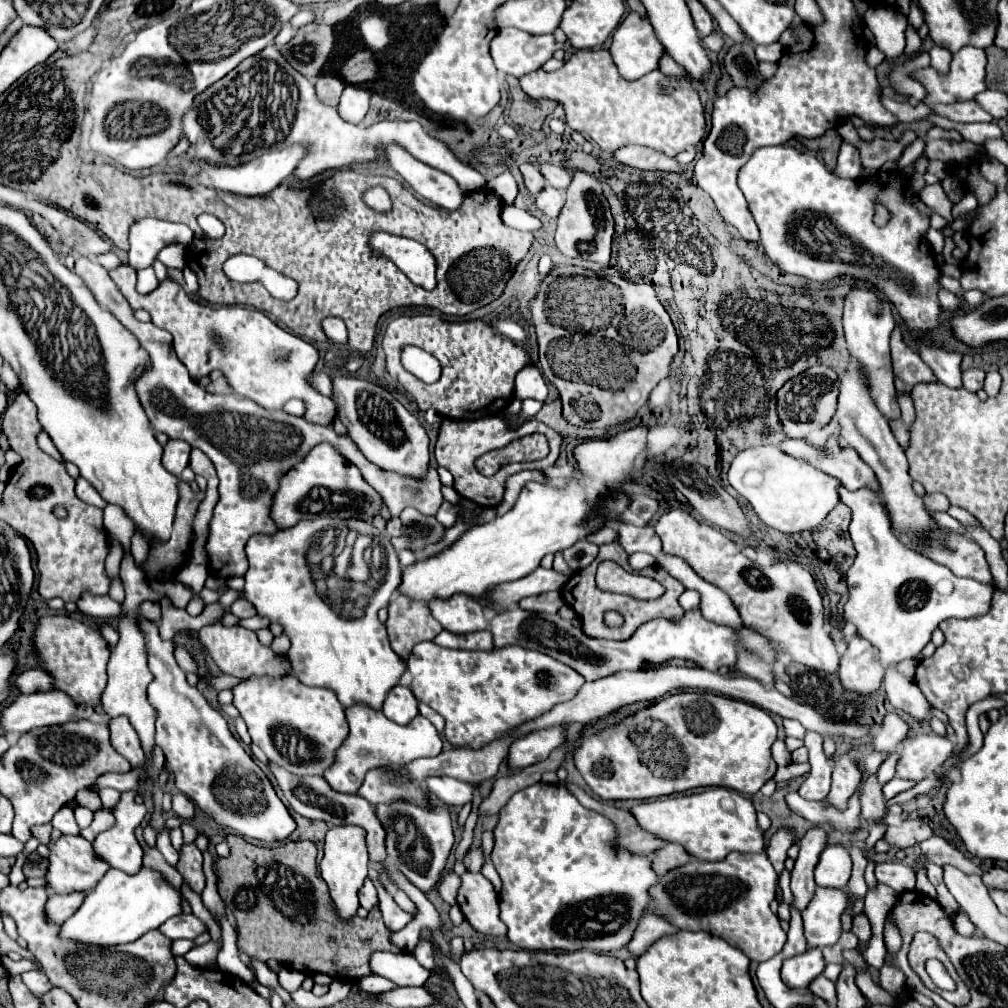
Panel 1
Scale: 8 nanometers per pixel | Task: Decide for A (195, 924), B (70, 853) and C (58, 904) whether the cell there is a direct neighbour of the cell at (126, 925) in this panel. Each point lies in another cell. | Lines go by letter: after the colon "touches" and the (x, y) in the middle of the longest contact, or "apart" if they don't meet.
A: touches (169, 919)
B: touches (98, 880)
C: touches (75, 911)

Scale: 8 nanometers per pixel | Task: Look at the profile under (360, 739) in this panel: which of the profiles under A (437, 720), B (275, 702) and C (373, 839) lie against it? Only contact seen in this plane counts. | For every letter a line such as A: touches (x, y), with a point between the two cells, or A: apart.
A: touches (430, 722)
B: touches (342, 740)
C: touches (336, 789)

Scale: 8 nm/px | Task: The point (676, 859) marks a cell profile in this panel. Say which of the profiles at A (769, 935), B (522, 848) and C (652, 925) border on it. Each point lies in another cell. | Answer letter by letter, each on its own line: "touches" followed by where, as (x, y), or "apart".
A: touches (675, 867)
B: touches (652, 868)
C: apart

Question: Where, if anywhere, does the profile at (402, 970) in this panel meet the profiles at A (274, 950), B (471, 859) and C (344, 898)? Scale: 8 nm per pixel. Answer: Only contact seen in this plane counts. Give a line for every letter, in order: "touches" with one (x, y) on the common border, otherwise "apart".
A: touches (379, 950)
B: apart
C: apart

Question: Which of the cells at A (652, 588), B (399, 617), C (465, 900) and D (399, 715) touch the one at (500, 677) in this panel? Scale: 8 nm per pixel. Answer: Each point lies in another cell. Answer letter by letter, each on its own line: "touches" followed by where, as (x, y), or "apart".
A: apart
B: touches (416, 644)
C: apart
D: touches (415, 696)

